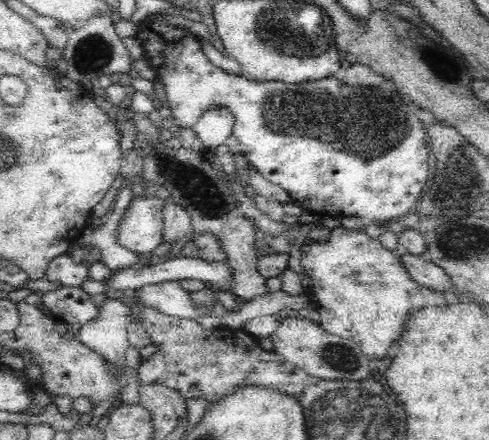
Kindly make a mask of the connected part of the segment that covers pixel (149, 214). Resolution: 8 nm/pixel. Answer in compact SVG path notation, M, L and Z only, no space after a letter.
M150 190L142 197L135 197L127 210L125 210L121 222L119 222L117 228L119 229L119 236L117 236L119 244L135 254L146 254L149 256L149 252L162 242L162 209L164 206L164 200L156 198Z

